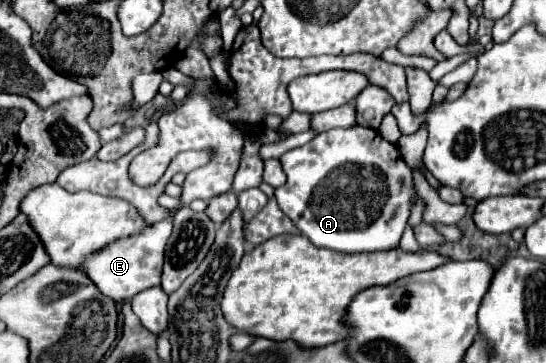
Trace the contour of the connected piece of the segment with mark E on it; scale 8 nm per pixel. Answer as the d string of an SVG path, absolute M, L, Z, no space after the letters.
M177 208L171 210L169 218L143 228L139 234L109 242L107 246L103 246L103 250L97 250L95 254L91 254L91 258L87 258L87 262L83 262L83 266L77 266L77 270L81 270L83 274L87 272L87 278L91 278L91 282L95 282L95 286L115 302L133 298L139 290L159 286L161 284L161 268L163 268L163 250L171 236L175 212L177 212Z

